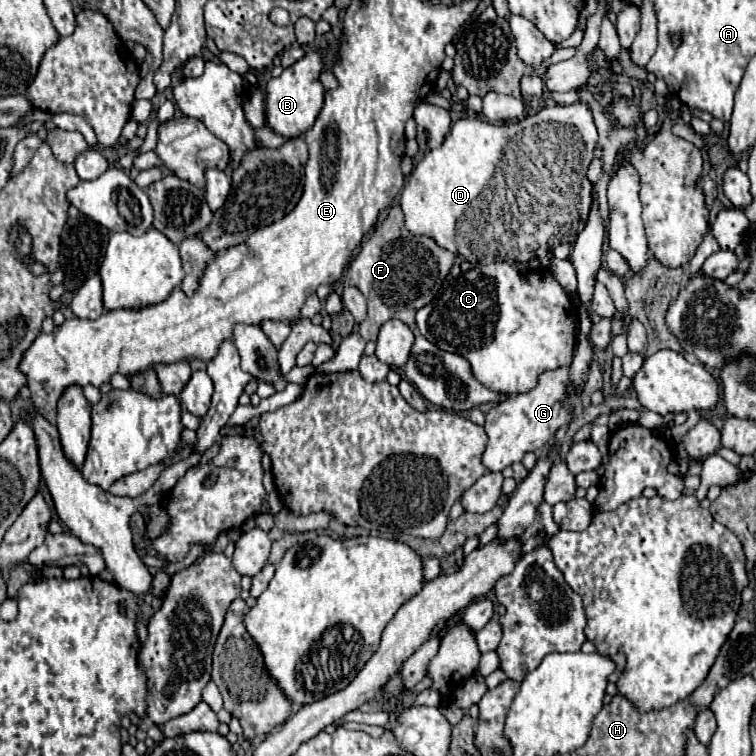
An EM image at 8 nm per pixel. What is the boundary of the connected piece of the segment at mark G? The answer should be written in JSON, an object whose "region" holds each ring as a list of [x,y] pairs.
{"region":[[[568,367],[562,369],[548,369],[546,373],[542,373],[538,377],[538,385],[534,389],[530,389],[528,393],[520,393],[520,395],[510,395],[504,401],[496,403],[488,413],[486,413],[486,423],[484,429],[488,433],[488,445],[482,457],[482,463],[490,469],[490,471],[502,471],[504,467],[522,461],[522,457],[528,451],[536,451],[538,447],[548,445],[550,441],[554,441],[556,433],[560,429],[566,429],[570,425],[570,421],[574,419],[574,415],[582,409],[582,387],[576,387],[572,393],[568,391],[570,387],[570,377],[568,377]]]}

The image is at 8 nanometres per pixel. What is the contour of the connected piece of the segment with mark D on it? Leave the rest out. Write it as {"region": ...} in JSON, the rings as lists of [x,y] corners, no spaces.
{"region":[[[586,103],[542,107],[538,113],[528,115],[524,121],[516,121],[516,123],[494,125],[494,123],[486,123],[486,121],[480,121],[480,119],[458,119],[452,125],[446,141],[438,149],[432,149],[430,153],[426,153],[416,163],[412,175],[406,179],[406,185],[404,185],[402,195],[400,195],[400,205],[402,205],[404,217],[406,217],[406,229],[414,235],[426,235],[426,237],[434,239],[442,249],[454,253],[462,261],[486,263],[486,265],[488,263],[500,263],[500,261],[526,263],[526,261],[530,261],[538,255],[546,257],[560,243],[574,245],[574,241],[580,233],[580,221],[586,225],[586,217],[588,217],[590,205],[592,205],[592,185],[590,185],[590,179],[586,177],[586,169],[590,167],[590,161],[594,159],[596,147],[598,147],[598,133],[596,133],[596,125],[594,125],[594,119],[592,119],[592,111],[588,109]]]}

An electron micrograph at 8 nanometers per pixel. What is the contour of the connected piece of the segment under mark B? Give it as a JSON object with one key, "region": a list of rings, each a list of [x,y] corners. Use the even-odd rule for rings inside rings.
{"region":[[[312,51],[304,55],[300,61],[296,61],[292,67],[284,69],[280,77],[272,77],[266,85],[266,125],[286,137],[302,137],[310,125],[314,125],[314,119],[318,117],[322,103],[324,103],[324,87],[318,81],[318,75],[322,71],[322,53]]]}

